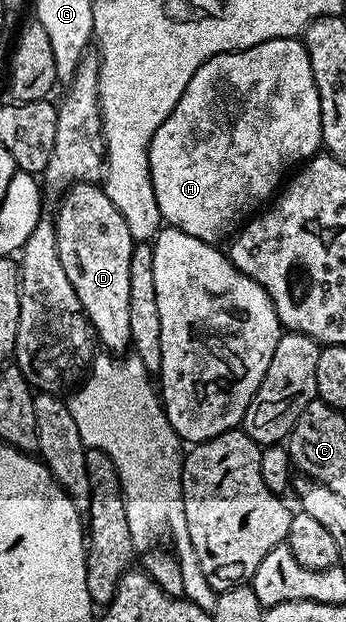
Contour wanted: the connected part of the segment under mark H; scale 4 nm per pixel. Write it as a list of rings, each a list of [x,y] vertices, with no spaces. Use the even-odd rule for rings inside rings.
[[[274,38],[265,40],[253,48],[218,54],[205,60],[205,64],[201,64],[201,68],[193,72],[193,80],[189,80],[181,100],[177,100],[173,112],[169,112],[169,116],[163,121],[161,128],[157,128],[153,140],[147,146],[153,192],[157,196],[157,208],[161,208],[161,216],[168,227],[185,232],[189,236],[197,236],[197,240],[202,242],[222,243],[222,238],[230,239],[256,211],[266,207],[284,185],[289,172],[320,153],[322,144],[321,100],[317,96],[317,84],[313,80],[313,68],[309,64],[307,50],[299,38]]]

